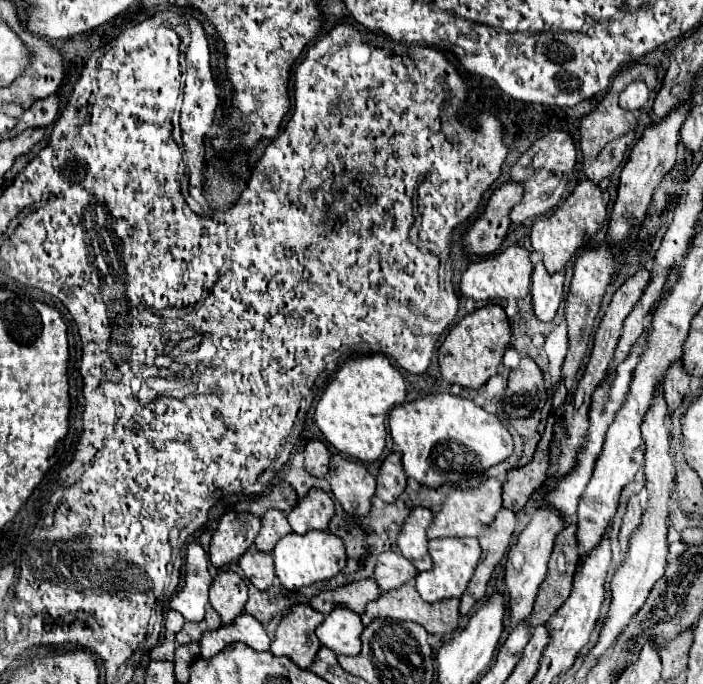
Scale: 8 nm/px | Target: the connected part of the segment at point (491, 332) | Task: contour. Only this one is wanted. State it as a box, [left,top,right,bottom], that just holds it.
[438,303,510,389]

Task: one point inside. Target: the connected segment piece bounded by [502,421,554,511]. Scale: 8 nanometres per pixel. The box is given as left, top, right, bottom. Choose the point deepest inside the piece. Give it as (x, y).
(520, 483)

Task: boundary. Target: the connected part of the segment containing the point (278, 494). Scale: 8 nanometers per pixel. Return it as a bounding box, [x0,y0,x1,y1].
[246,481,298,517]

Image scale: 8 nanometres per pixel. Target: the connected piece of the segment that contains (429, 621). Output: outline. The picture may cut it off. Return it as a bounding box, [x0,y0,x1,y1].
[360,583,460,635]

